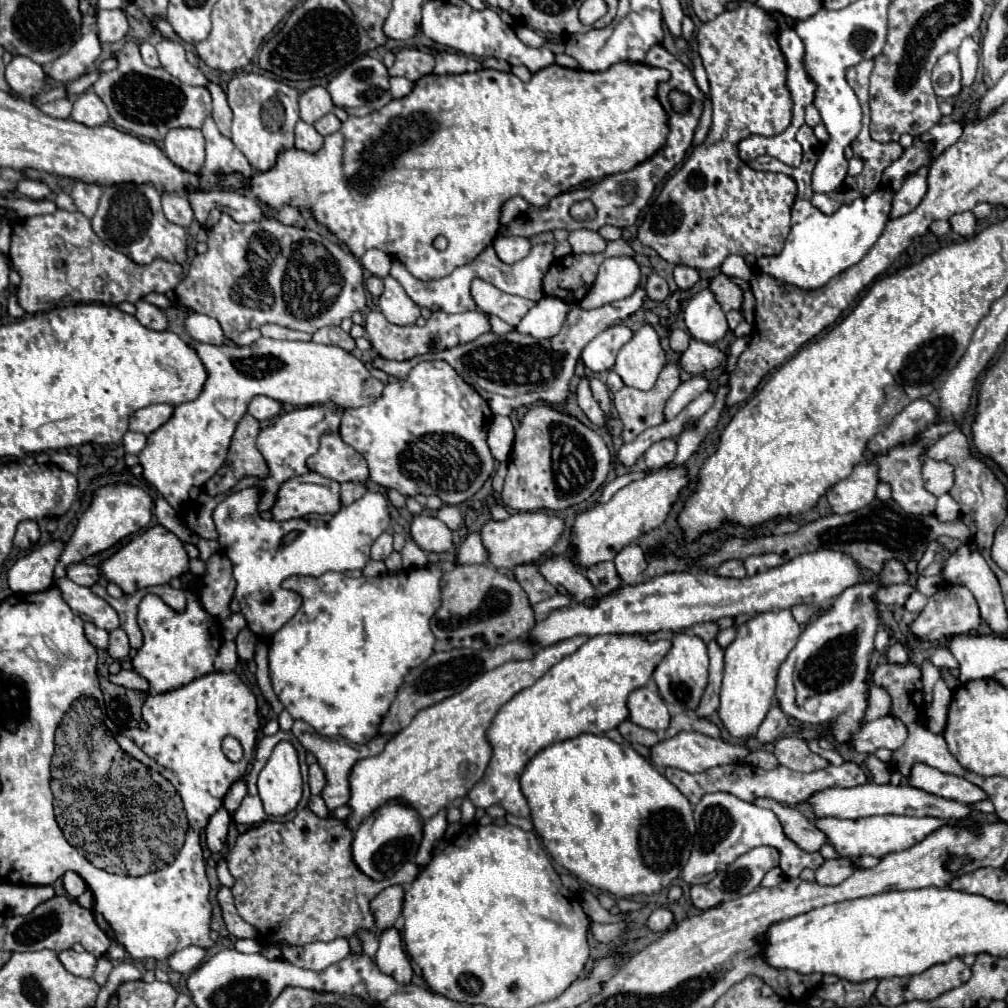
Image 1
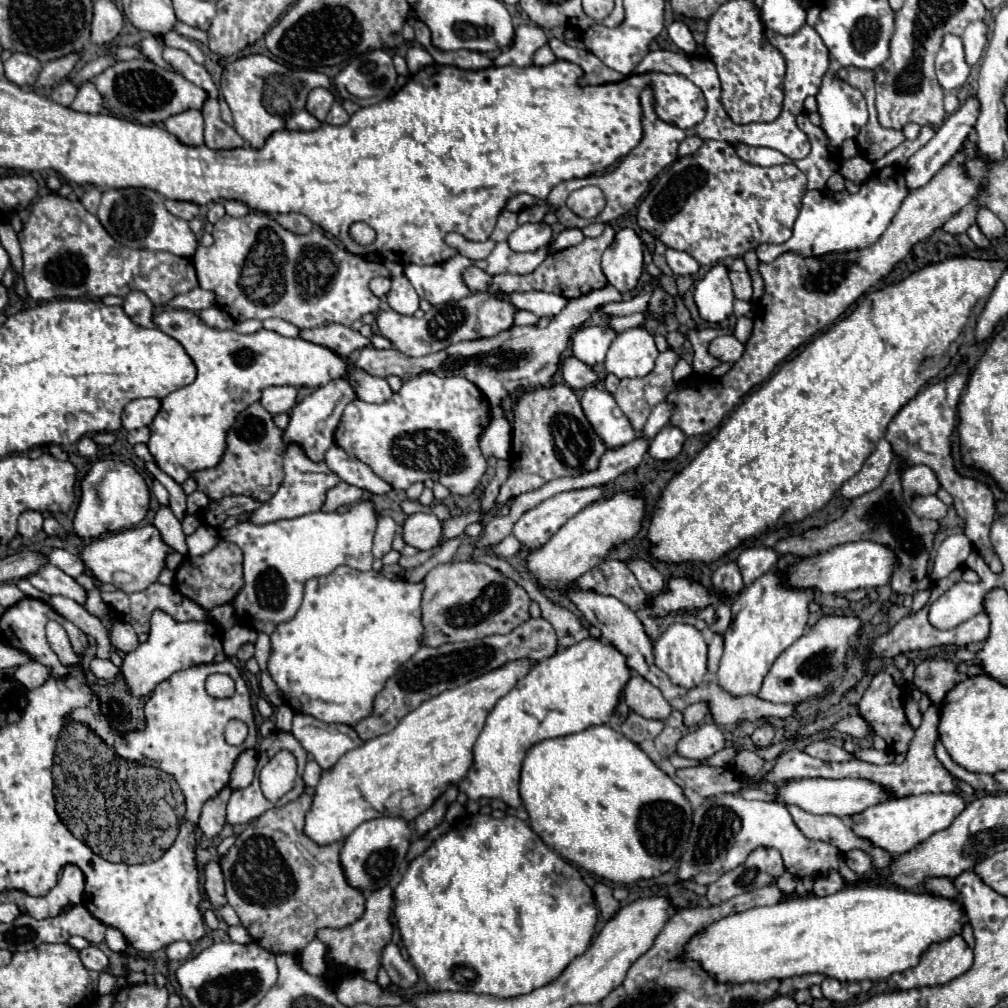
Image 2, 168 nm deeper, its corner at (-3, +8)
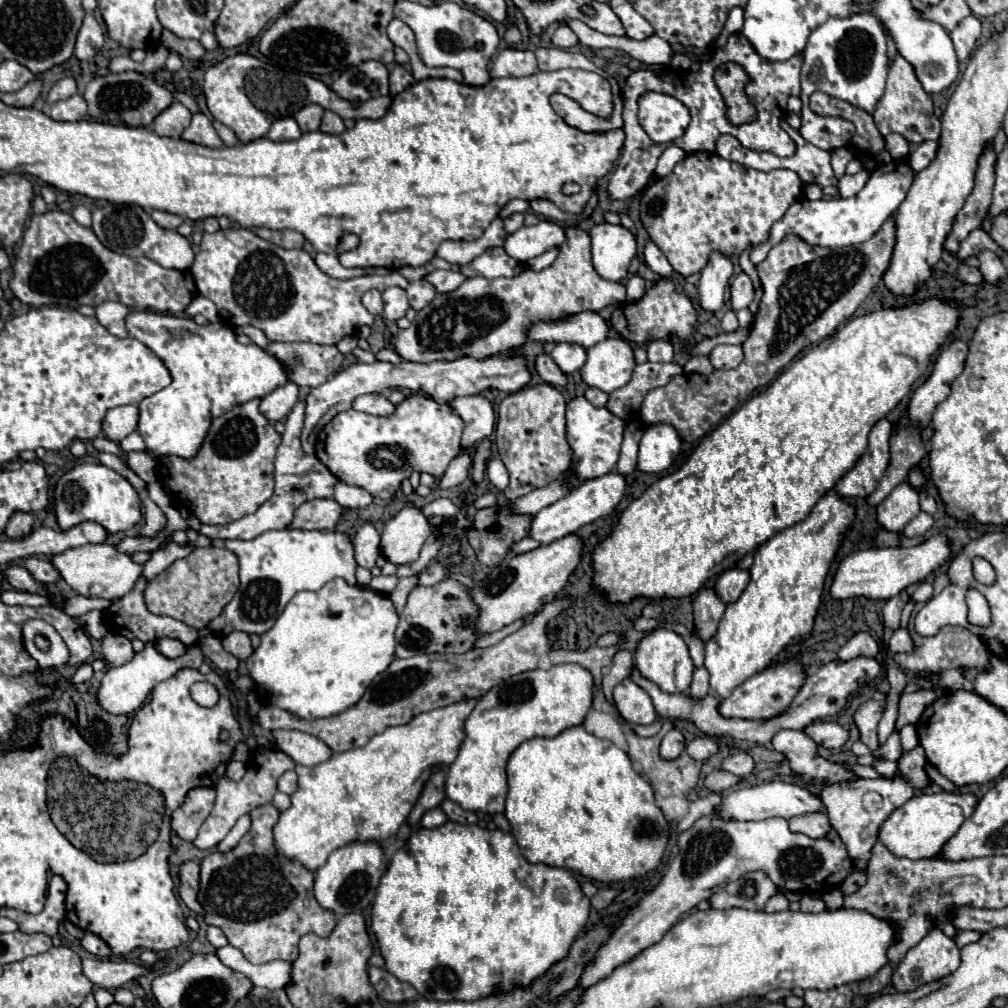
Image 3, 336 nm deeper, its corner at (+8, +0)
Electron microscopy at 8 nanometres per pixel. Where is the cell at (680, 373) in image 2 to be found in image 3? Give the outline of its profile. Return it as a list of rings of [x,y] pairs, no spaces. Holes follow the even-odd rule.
[[[655,340],[647,344],[647,358],[649,362],[671,362],[673,360],[673,346],[665,340]]]

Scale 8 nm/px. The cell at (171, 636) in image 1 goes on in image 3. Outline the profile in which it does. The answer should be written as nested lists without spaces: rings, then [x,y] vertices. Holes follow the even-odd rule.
[[[147,642],[147,644],[145,644],[145,650],[139,652],[139,654],[135,654],[131,662],[123,664],[123,666],[111,666],[111,668],[105,672],[105,676],[103,676],[103,680],[101,680],[101,686],[99,686],[99,690],[97,690],[97,702],[99,702],[99,706],[101,706],[105,712],[109,712],[109,714],[133,714],[135,710],[139,710],[139,708],[143,706],[145,698],[151,694],[151,690],[153,690],[159,682],[171,678],[173,674],[177,674],[177,672],[183,670],[183,668],[199,668],[201,662],[203,662],[203,652],[199,650],[197,644],[189,646],[189,652],[187,652],[185,656],[175,658],[175,660],[169,660],[169,658],[161,656],[161,654],[155,650],[153,642]]]

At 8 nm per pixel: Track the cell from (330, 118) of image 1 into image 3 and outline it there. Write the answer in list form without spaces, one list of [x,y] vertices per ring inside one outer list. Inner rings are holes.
[[[325,112],[323,116],[323,122],[321,122],[321,132],[327,132],[327,134],[341,134],[345,130],[345,124],[343,120],[335,114],[335,112]]]

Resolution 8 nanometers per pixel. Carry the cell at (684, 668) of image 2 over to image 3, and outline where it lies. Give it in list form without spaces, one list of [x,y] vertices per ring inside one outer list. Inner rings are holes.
[[[655,628],[653,632],[645,634],[637,648],[635,648],[635,668],[645,676],[647,680],[655,682],[663,692],[669,694],[681,694],[689,690],[691,684],[691,674],[693,674],[693,660],[689,656],[687,644],[679,634],[667,628]]]

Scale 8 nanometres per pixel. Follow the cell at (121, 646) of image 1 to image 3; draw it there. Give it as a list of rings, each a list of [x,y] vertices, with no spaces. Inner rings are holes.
[[[107,634],[103,638],[103,656],[111,666],[127,664],[135,652],[131,648],[131,640],[121,634]]]

